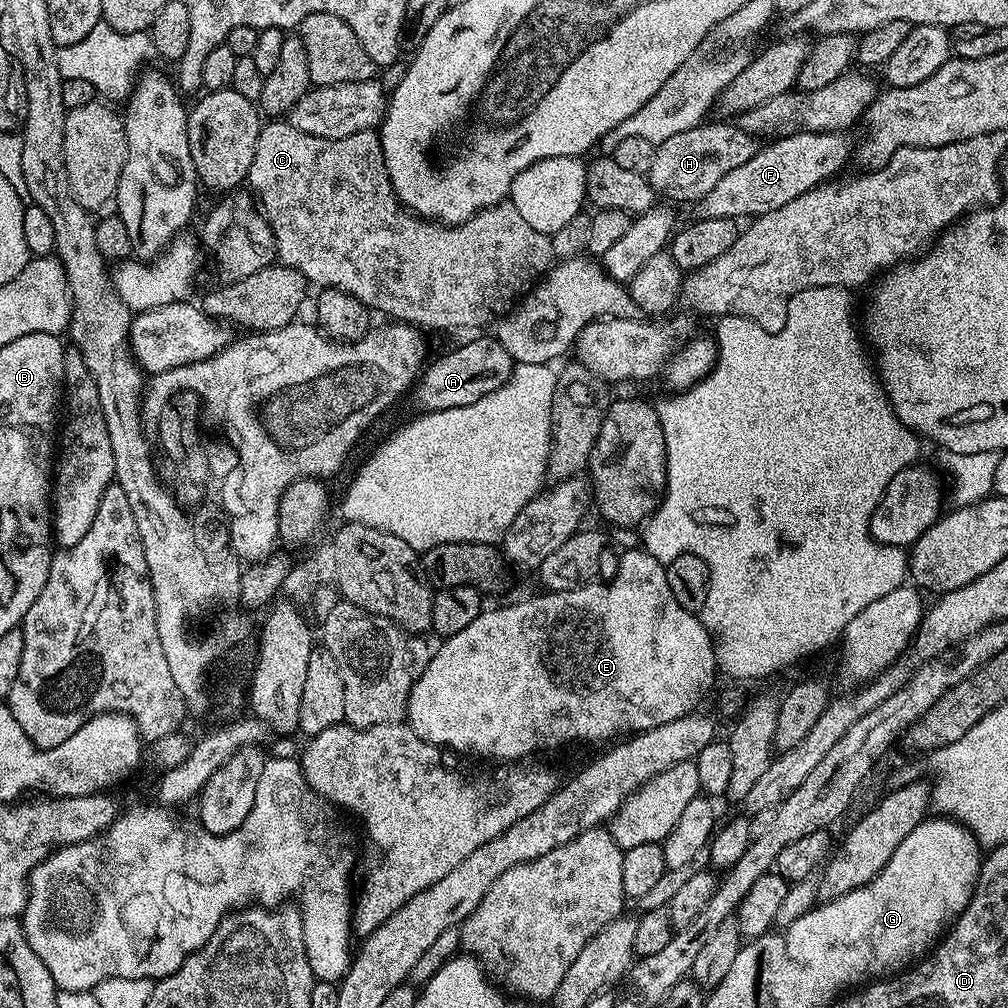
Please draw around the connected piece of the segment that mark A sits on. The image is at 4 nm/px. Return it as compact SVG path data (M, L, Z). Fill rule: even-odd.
M476 334L473 340L468 340L465 344L457 346L453 352L444 352L436 361L429 363L415 381L414 392L416 390L416 404L421 413L441 412L442 410L450 410L451 408L461 408L462 406L470 406L474 402L478 402L486 398L486 394L494 394L494 390L498 390L510 378L514 363L510 354L506 352L500 345L495 335L480 336L484 334Z

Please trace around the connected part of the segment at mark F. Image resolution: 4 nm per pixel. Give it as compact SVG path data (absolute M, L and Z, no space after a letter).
M792 130L781 135L773 144L760 146L748 162L726 174L708 194L695 201L695 215L701 220L706 218L755 218L794 202L811 188L831 181L836 172L854 156L854 140L842 132L805 132Z

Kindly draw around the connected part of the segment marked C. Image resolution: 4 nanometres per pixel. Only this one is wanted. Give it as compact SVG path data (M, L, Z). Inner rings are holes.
M273 119L271 122L265 123L263 127L261 127L260 133L258 134L258 146L254 146L254 162L250 162L250 170L248 171L248 179L246 184L250 189L252 196L258 201L259 207L263 211L263 216L268 220L270 230L273 231L274 242L276 243L276 260L279 261L279 263L285 264L287 268L293 268L294 270L301 272L302 275L304 275L305 281L307 281L309 285L317 284L317 289L323 290L325 288L337 288L346 294L350 294L354 298L358 298L358 302L365 304L365 306L367 306L373 313L385 312L385 314L388 315L385 317L391 318L396 322L411 324L421 330L429 330L428 328L476 328L472 330L480 330L483 329L480 328L483 326L483 324L490 324L490 326L495 325L501 317L512 311L517 301L519 301L521 297L523 297L525 293L527 293L529 289L531 289L533 285L536 284L536 282L540 280L540 278L544 276L544 274L548 272L548 270L552 268L554 264L551 235L546 233L538 233L537 230L534 230L534 228L522 218L521 214L518 214L518 210L516 210L513 204L510 202L498 203L492 208L482 210L478 213L478 215L476 215L474 218L470 218L466 222L462 222L461 224L453 224L451 226L446 224L437 224L433 221L424 219L423 216L417 216L414 212L409 212L408 209L405 208L399 200L397 200L396 193L392 191L392 183L390 182L388 171L384 165L384 151L380 145L380 137L375 131L372 130L359 132L358 134L350 134L346 138L338 138L337 140L323 140L314 134L304 134L302 130L293 128L291 124L285 122L283 119Z

